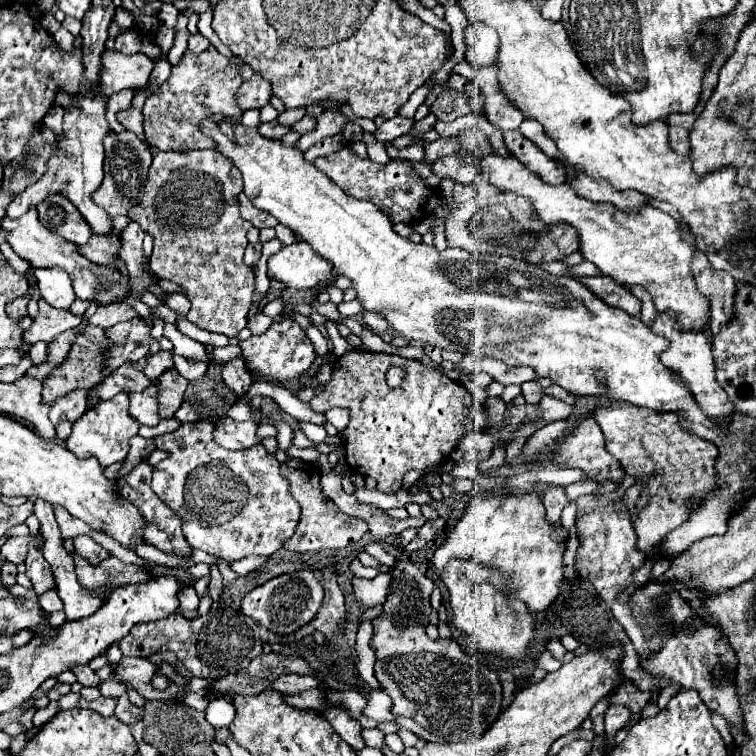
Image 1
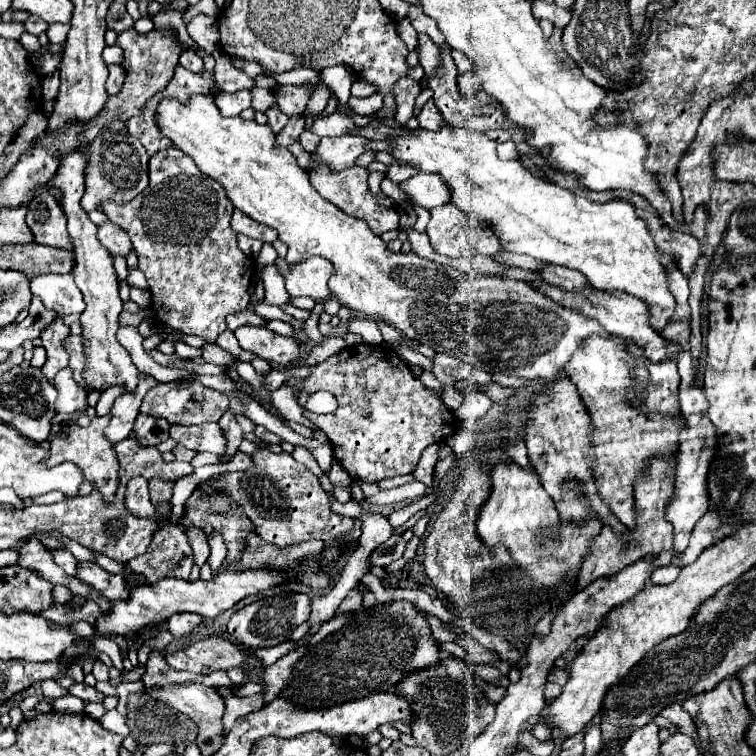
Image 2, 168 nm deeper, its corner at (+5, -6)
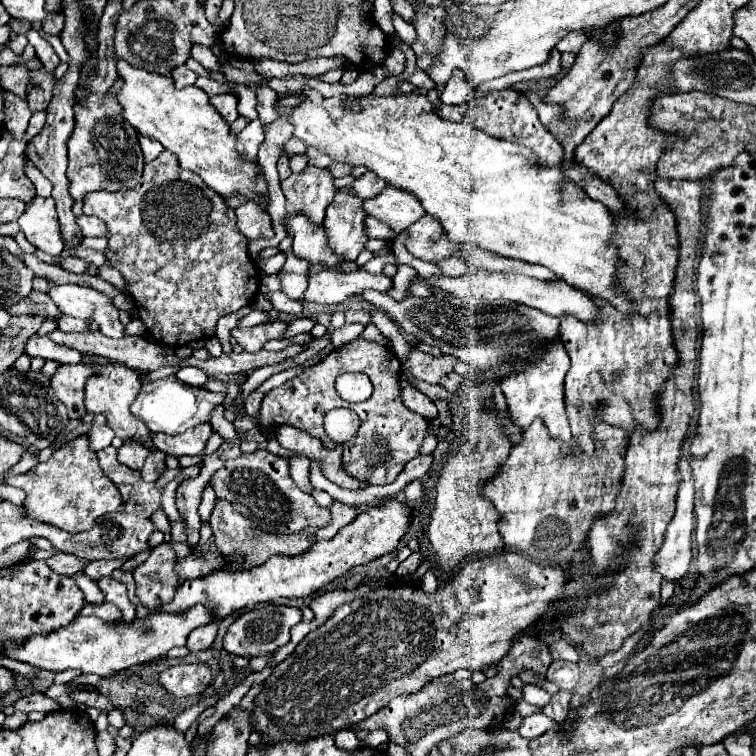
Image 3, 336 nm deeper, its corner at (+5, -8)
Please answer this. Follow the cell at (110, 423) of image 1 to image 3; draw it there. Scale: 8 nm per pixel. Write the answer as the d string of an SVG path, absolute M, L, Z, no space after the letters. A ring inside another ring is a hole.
M86 433L74 437L62 449L54 451L52 457L44 463L38 463L34 471L20 475L8 473L6 483L28 493L28 499L24 501L28 515L38 521L48 521L70 533L90 529L100 515L106 515L120 507L120 491L100 469L98 455L90 451Z

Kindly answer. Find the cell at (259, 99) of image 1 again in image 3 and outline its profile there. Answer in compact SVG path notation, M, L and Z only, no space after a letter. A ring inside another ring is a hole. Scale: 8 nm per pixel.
M224 93L224 95L212 95L212 105L216 107L216 111L220 111L220 115L224 115L224 119L228 119L228 123L238 119L238 99L232 93Z

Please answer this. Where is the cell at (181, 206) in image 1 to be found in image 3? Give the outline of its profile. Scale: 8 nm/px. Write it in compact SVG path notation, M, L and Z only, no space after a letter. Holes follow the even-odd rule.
M162 151L158 155L158 159L146 163L144 167L144 173L142 173L142 179L138 183L136 189L132 191L120 191L120 193L110 193L110 191L96 191L92 195L86 195L84 197L84 215L96 215L100 217L102 221L106 221L108 229L110 229L110 237L108 237L108 245L110 249L114 251L116 249L116 257L112 253L106 253L106 257L110 259L110 265L116 267L126 283L128 283L128 293L130 297L134 299L134 305L136 305L136 311L138 311L138 317L142 319L142 323L146 325L146 331L148 335L158 341L160 345L168 345L168 347L174 347L174 345L186 345L190 341L198 341L198 339L210 339L214 337L216 333L216 321L226 315L226 313L234 313L246 305L250 305L254 301L254 297L258 295L258 269L254 265L254 261L250 259L248 255L248 239L244 239L244 235L240 235L238 227L236 227L236 215L234 215L234 209L228 207L224 203L224 199L220 199L220 195L216 195L216 191L212 191L198 175L192 175L190 171L184 171L178 167L178 159L170 153L170 151Z

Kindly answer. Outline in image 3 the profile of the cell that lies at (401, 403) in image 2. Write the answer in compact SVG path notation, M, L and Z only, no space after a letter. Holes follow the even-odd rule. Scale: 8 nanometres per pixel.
M362 337L354 339L352 343L334 349L330 355L326 355L322 361L318 361L316 365L308 367L304 373L300 373L298 377L282 383L280 387L268 391L262 399L262 407L260 407L260 419L262 423L268 427L278 427L278 425L294 425L300 427L304 431L308 431L314 437L320 437L320 441L324 443L324 447L334 449L336 443L328 437L322 419L330 409L336 407L346 407L358 413L360 417L360 431L358 435L348 441L344 445L344 453L342 453L342 463L344 469L356 477L356 479L364 479L368 483L376 483L376 485L388 485L392 483L398 473L404 469L404 465L408 461L412 461L414 457L418 457L418 449L422 445L422 441L428 435L428 427L430 421L424 419L422 415L410 411L404 401L402 401L402 387L400 387L400 375L402 375L402 365L396 359L396 355L392 353L392 349L378 345L378 343L370 343ZM348 371L358 371L358 373L366 373L374 385L374 393L370 399L362 401L362 403L348 403L344 401L336 387L334 381L338 375L348 373ZM374 447L382 447L382 455L384 461L380 463L372 463L370 455Z

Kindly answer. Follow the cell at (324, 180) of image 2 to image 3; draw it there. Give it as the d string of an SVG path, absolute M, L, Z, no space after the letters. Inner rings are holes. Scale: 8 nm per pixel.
M342 187L336 191L336 199L326 207L324 229L328 231L328 243L332 243L332 249L344 261L354 261L366 249L366 211L362 205L362 197Z

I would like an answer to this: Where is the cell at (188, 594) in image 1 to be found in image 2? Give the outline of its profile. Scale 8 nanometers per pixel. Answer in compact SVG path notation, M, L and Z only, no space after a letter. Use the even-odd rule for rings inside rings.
M176 613L168 619L168 631L174 635L174 639L188 637L198 625L202 625L204 617L196 613Z

